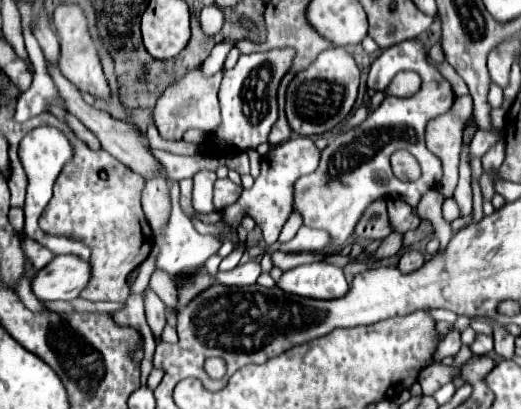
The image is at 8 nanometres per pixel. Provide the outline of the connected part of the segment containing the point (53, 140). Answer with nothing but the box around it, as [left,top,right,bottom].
[19,127,91,259]

